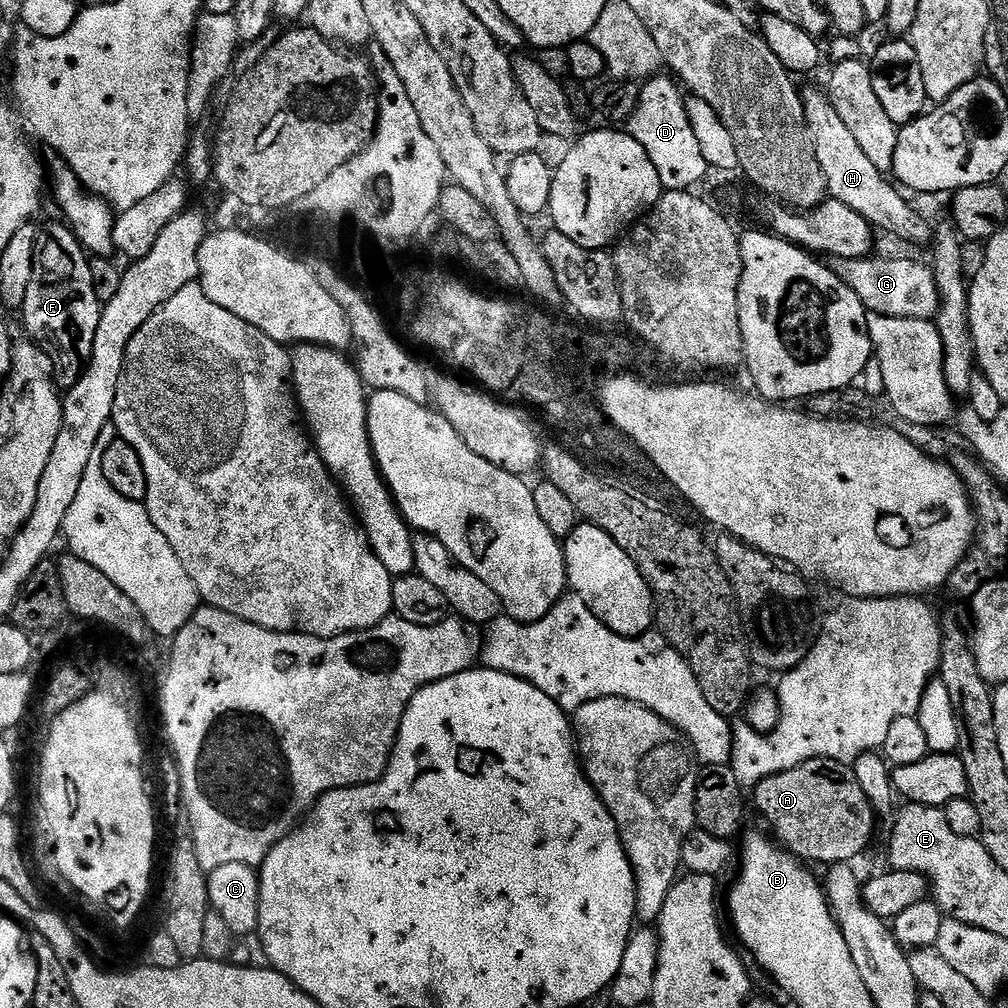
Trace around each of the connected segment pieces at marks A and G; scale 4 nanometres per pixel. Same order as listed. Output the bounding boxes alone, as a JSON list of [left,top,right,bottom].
[[754,756,878,866],[826,255,940,320]]

